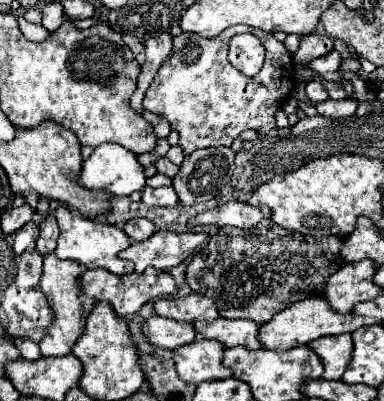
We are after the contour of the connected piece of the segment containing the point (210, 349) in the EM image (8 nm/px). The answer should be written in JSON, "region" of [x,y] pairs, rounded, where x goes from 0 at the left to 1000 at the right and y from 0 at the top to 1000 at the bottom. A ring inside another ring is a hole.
{"region":[[[510,845],[495,860],[464,865],[453,880],[458,925],[484,955],[521,960],[526,950],[568,950],[604,935],[594,915],[578,910],[583,860],[563,845]]]}

